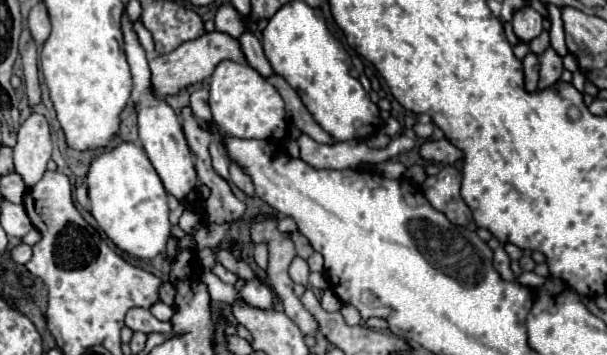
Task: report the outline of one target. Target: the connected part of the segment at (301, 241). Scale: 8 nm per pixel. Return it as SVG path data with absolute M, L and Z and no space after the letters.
M292 233L292 241L294 241L294 245L296 245L296 253L298 253L302 259L308 259L308 257L314 253L312 245L308 243L308 239L306 239L302 233Z

